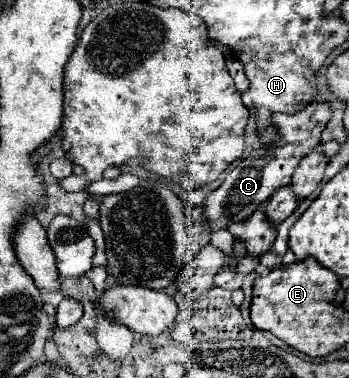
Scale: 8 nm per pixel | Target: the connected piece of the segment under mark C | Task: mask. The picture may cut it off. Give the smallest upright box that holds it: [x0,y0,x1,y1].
[205,104,331,230]

